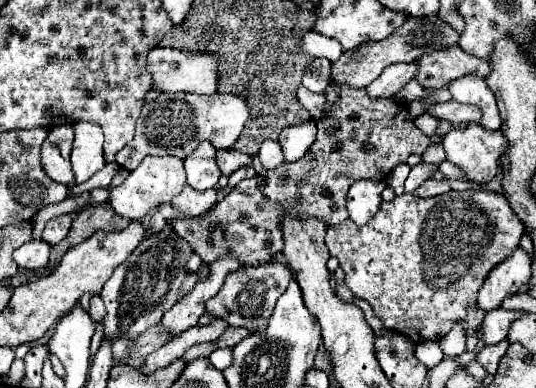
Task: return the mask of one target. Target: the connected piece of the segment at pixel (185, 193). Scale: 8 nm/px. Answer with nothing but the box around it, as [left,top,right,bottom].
[170,185,218,217]

